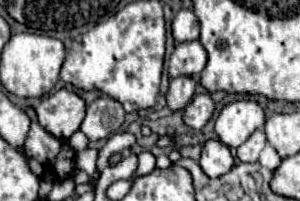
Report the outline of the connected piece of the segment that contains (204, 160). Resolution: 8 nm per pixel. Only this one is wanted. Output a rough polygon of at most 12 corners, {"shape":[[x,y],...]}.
{"shape":[[216,138],[206,140],[200,166],[210,178],[234,166],[230,148]]}

